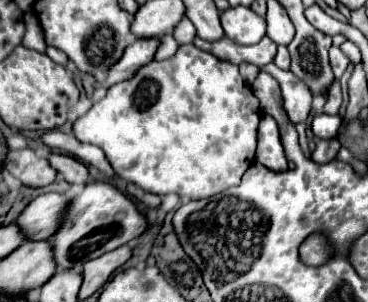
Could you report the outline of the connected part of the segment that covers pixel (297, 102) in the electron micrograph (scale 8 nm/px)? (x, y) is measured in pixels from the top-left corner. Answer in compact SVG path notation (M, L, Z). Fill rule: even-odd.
M267 64L261 70L267 70L269 74L273 74L277 78L277 82L281 86L283 100L285 100L285 110L287 110L287 116L291 118L291 122L293 124L305 122L309 112L311 112L311 100L313 100L305 82L299 80L291 72L285 72L285 70L277 68L275 64Z

